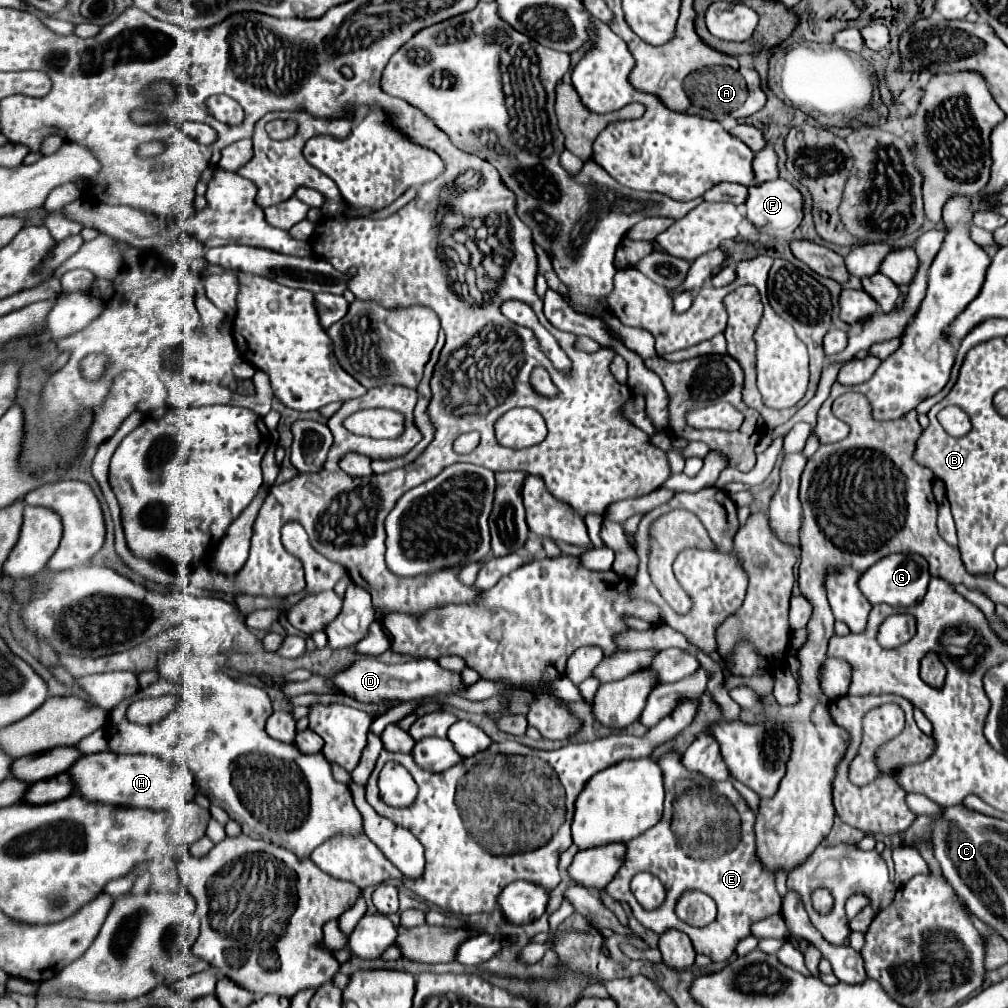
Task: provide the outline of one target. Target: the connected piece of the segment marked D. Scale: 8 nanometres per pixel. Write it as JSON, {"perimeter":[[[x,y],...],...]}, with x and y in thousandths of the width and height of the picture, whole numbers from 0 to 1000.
{"perimeter":[[[357,652],[351,658],[347,658],[343,664],[339,664],[339,668],[333,668],[325,674],[337,688],[357,697],[409,695],[409,693],[417,693],[417,691],[425,691],[433,688],[452,688],[460,682],[456,678],[456,668],[442,666],[433,656],[427,656],[427,654],[411,654],[411,656],[403,656],[395,660],[383,660],[371,652]]]}

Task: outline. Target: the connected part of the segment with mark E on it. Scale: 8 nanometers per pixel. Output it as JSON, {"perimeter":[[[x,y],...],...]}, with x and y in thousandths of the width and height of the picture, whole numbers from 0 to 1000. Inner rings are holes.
{"perimeter":[[[669,747],[657,751],[653,757],[657,761],[659,779],[661,779],[661,803],[659,803],[657,814],[653,814],[653,818],[649,818],[641,826],[633,828],[629,834],[623,834],[621,854],[619,854],[617,862],[609,868],[609,872],[605,874],[601,884],[611,894],[621,894],[627,900],[629,910],[639,920],[643,920],[643,922],[647,922],[651,926],[659,926],[661,922],[679,924],[685,930],[690,945],[698,945],[706,953],[720,953],[728,945],[732,934],[736,934],[736,932],[740,932],[744,928],[744,918],[746,916],[750,916],[754,912],[760,912],[764,908],[770,908],[774,904],[774,890],[772,890],[772,884],[770,884],[770,878],[768,878],[768,870],[760,870],[760,866],[756,866],[756,858],[752,858],[752,850],[748,846],[748,814],[750,814],[750,807],[740,799],[740,795],[726,781],[724,775],[714,777],[714,787],[720,793],[724,793],[724,797],[732,803],[736,830],[734,830],[732,838],[728,842],[724,842],[724,846],[718,846],[716,850],[704,850],[704,854],[688,854],[687,850],[683,850],[675,842],[673,830],[669,830],[669,826],[665,822],[665,814],[667,814],[667,807],[669,807],[667,797],[669,797],[669,791],[673,791],[673,789],[677,789],[681,785],[681,769],[683,767],[681,767],[681,763],[677,763],[675,751],[669,749]],[[633,864],[643,864],[643,866],[651,868],[659,878],[661,892],[653,902],[641,904],[639,900],[635,900],[635,896],[627,888],[625,872]],[[677,882],[696,882],[698,886],[702,886],[710,894],[712,908],[710,908],[708,916],[704,916],[700,920],[685,920],[679,914],[673,914],[673,910],[669,906],[669,894],[673,894],[673,886],[677,886]]]}

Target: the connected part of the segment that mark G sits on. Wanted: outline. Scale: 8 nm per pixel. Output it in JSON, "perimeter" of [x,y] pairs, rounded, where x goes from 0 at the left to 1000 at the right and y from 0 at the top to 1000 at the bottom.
{"perimeter":[[[887,549],[883,553],[877,553],[875,557],[871,557],[871,561],[863,563],[851,576],[855,588],[861,592],[865,600],[881,598],[885,602],[905,602],[913,598],[921,586],[921,578],[923,578],[923,570],[921,570],[919,555],[897,549]]]}

